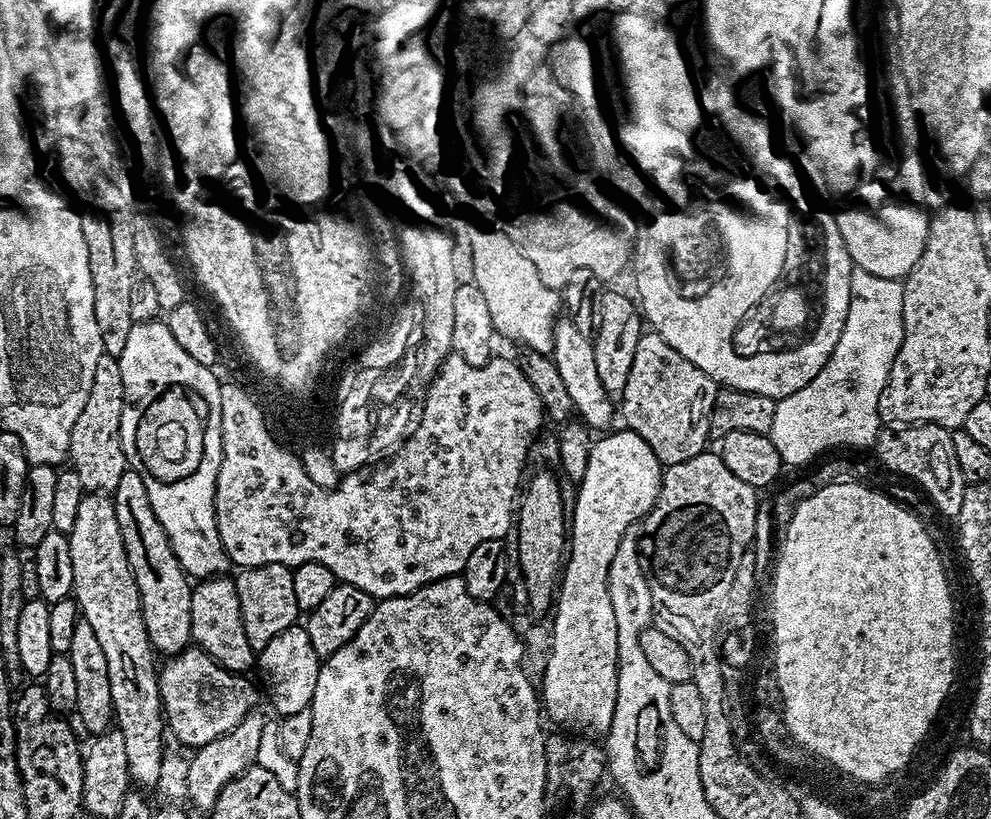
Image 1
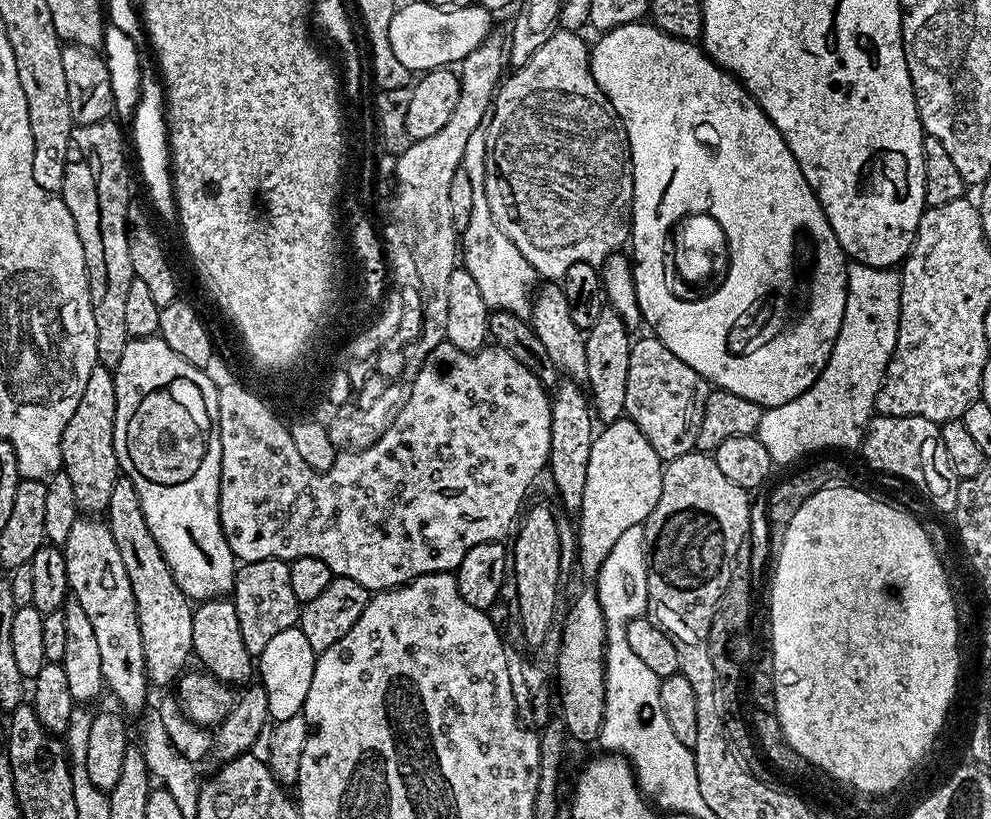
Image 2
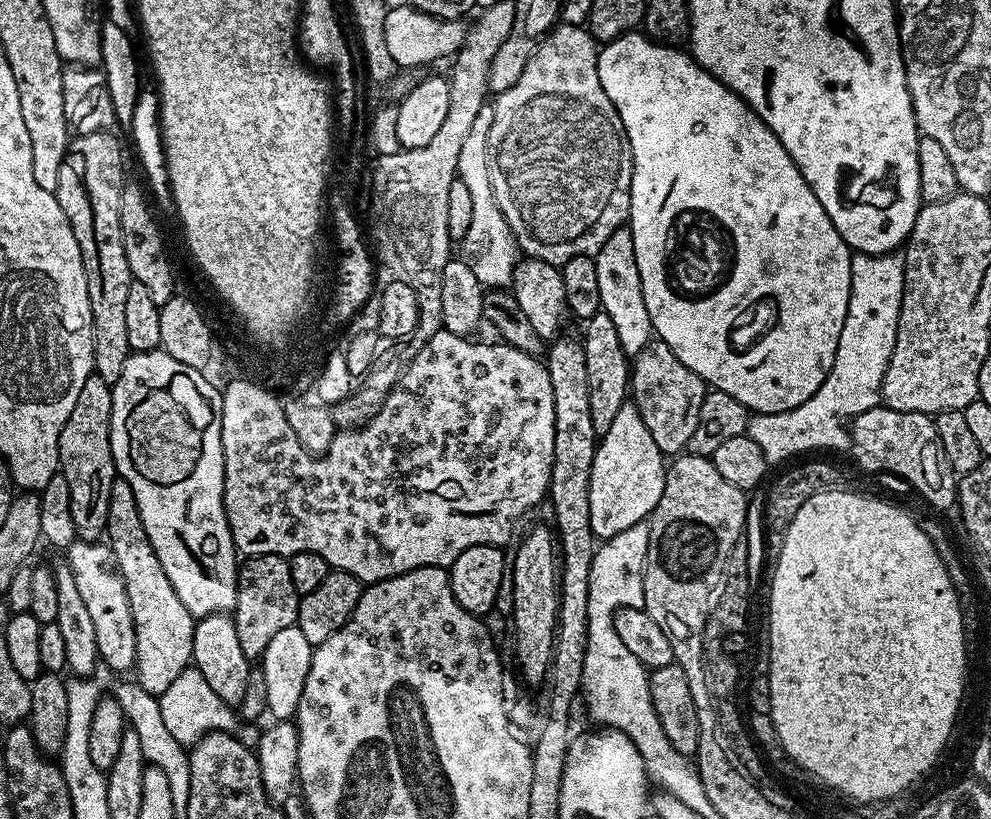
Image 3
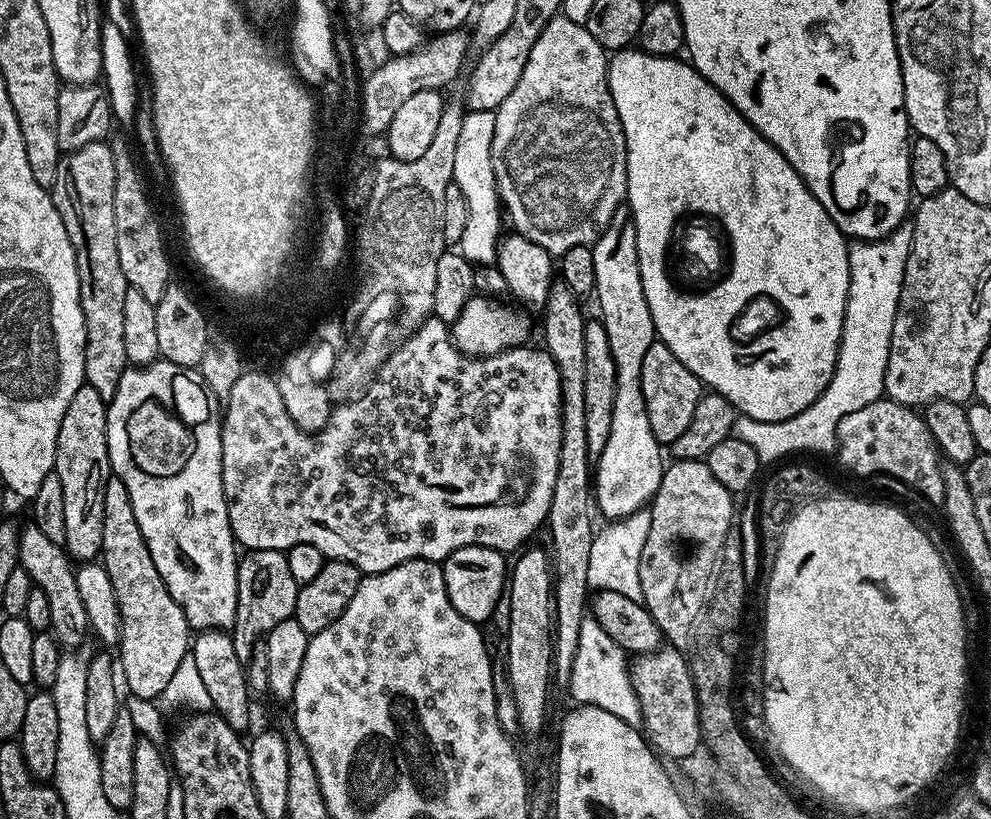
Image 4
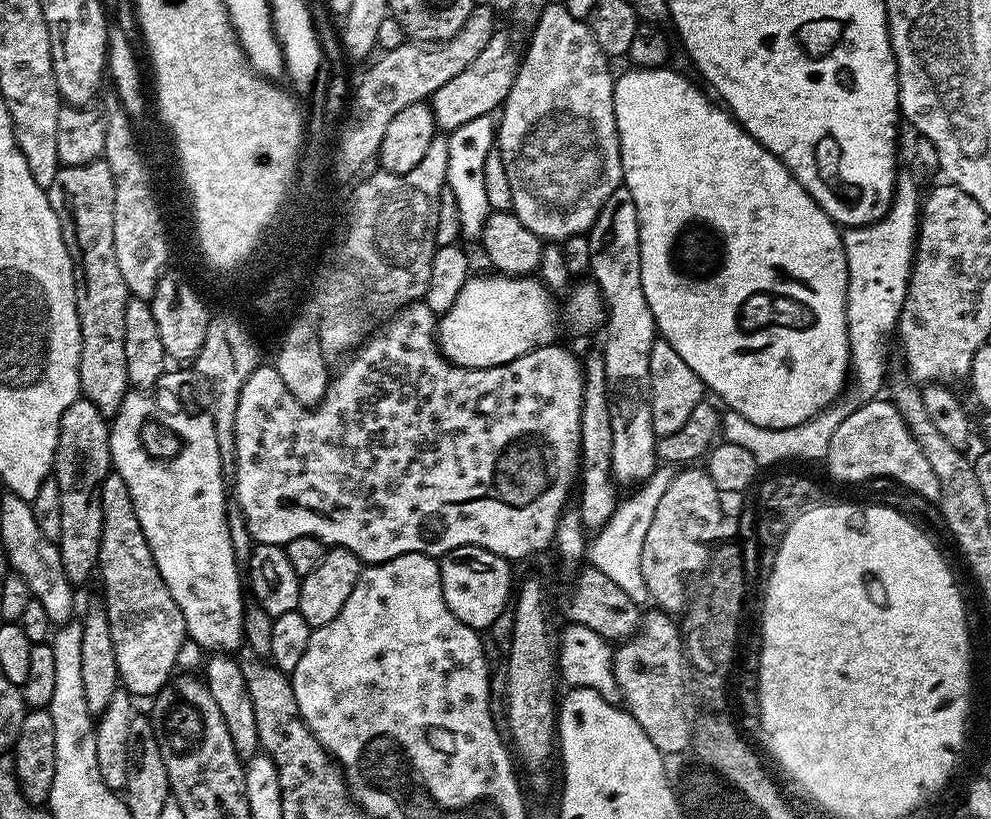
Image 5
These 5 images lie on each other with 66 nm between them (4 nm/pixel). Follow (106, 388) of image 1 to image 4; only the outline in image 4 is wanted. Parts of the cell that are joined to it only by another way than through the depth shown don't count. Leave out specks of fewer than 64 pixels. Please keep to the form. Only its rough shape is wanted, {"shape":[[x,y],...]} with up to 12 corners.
{"shape":[[84,383],[58,426],[66,542],[102,553],[108,406]]}

